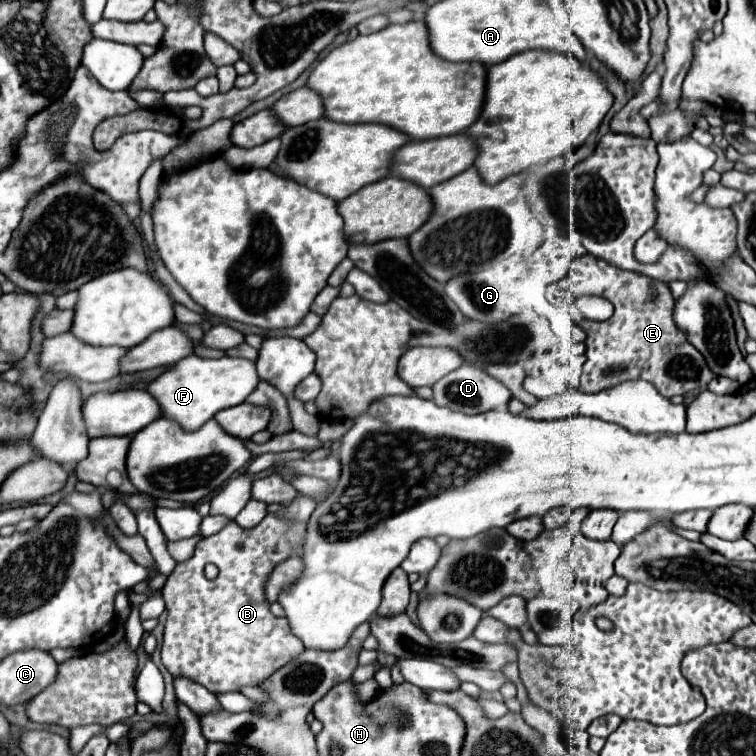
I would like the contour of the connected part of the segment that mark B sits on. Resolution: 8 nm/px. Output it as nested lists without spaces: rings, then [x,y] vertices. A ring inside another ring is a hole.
[[[222,515],[204,517],[198,535],[206,539],[198,541],[190,561],[174,567],[162,587],[168,611],[162,663],[172,675],[184,675],[174,677],[176,697],[196,715],[220,709],[214,693],[238,691],[242,685],[258,685],[304,651],[288,619],[270,613],[270,605],[264,597],[264,583],[274,565],[292,555],[302,555],[306,523],[290,525],[280,515],[266,515],[252,529],[242,529],[236,521],[226,523],[228,517]],[[206,563],[214,563],[220,569],[218,577],[212,581],[204,577]]]

